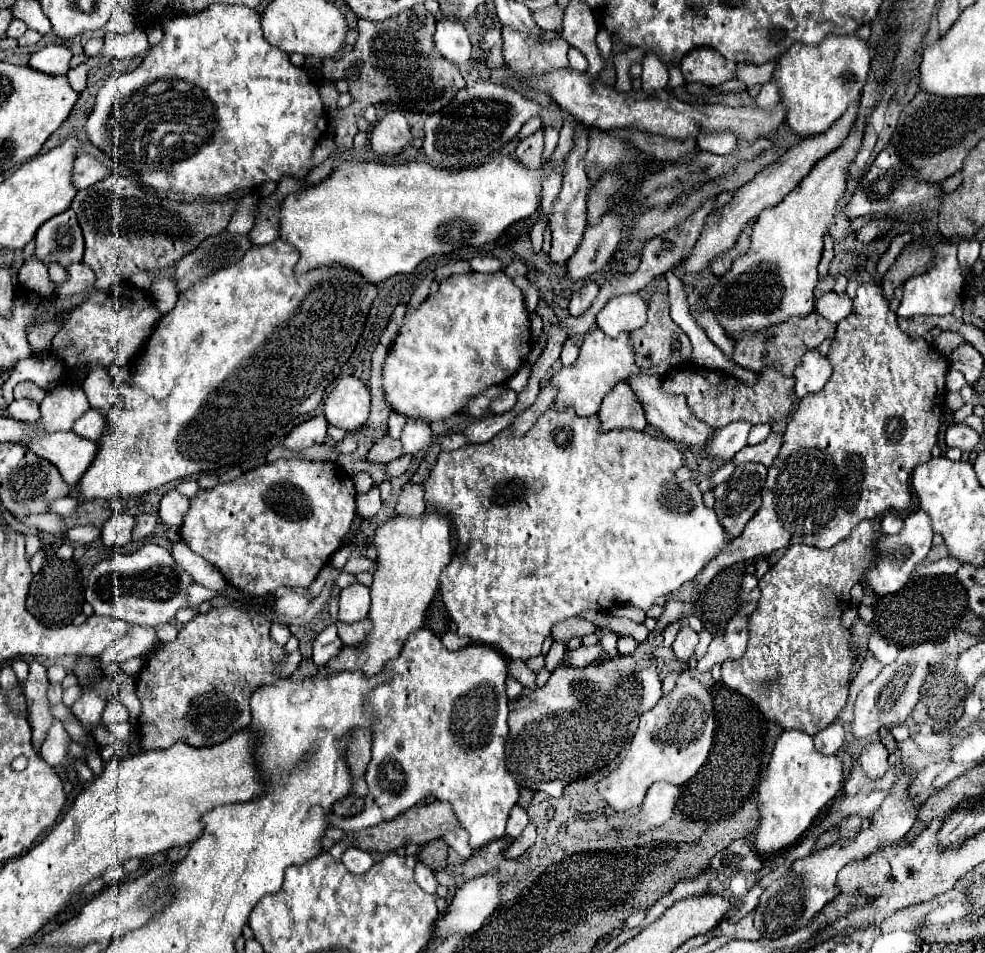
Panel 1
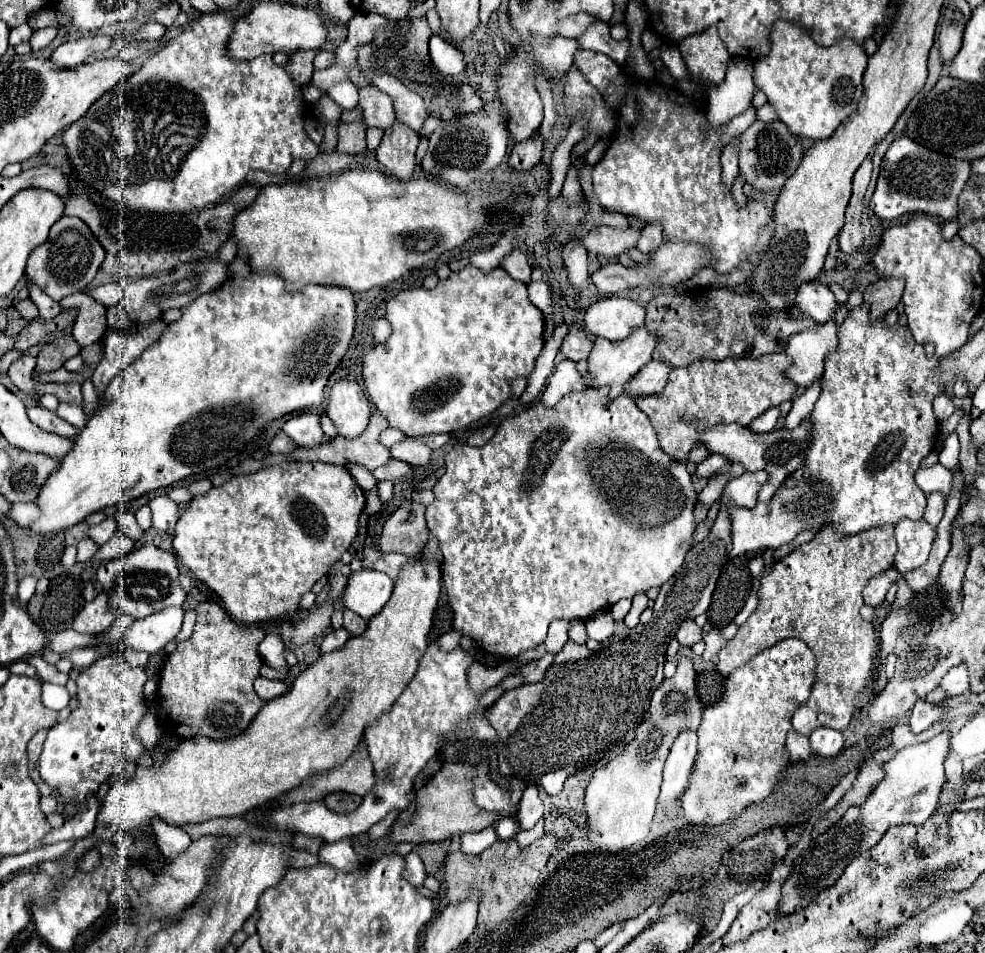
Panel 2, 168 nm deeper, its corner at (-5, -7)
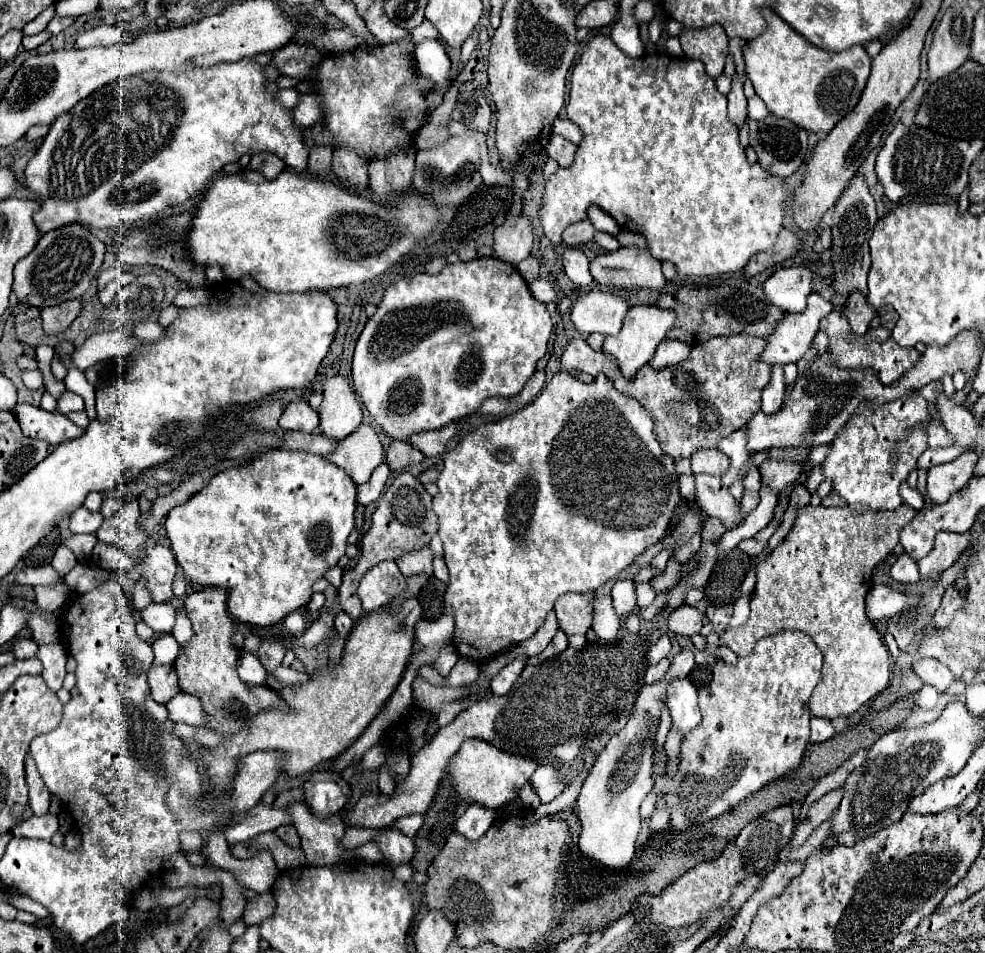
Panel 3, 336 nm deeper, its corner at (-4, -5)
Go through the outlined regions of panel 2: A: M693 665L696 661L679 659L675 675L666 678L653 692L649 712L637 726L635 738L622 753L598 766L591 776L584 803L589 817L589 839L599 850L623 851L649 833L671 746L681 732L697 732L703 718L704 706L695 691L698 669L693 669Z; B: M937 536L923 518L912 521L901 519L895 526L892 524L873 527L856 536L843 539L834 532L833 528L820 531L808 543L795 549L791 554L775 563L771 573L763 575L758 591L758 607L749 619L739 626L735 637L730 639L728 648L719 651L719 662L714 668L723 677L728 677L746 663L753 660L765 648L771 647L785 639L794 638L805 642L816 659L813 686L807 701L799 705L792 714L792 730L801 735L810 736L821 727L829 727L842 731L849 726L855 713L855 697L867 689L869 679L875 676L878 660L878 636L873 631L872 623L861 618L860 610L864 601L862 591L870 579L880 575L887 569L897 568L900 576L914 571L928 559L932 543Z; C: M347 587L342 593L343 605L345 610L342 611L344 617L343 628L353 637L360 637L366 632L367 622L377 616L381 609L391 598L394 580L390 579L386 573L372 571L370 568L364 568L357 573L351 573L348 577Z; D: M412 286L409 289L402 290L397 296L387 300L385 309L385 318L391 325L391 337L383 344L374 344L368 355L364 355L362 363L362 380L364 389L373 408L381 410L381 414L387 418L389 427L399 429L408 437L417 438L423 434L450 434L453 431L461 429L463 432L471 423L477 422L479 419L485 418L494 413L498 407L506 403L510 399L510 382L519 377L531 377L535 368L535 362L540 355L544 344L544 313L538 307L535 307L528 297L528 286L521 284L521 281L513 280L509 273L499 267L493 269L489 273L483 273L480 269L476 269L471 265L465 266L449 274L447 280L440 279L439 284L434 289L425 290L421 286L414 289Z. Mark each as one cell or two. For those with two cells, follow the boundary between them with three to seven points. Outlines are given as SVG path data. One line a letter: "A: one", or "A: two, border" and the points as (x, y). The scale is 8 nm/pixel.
A: one
B: two, border (894, 526), (893, 534), (897, 546), (893, 557), (894, 565)
C: two, border (345, 609), (347, 608), (355, 612), (367, 621)
D: one

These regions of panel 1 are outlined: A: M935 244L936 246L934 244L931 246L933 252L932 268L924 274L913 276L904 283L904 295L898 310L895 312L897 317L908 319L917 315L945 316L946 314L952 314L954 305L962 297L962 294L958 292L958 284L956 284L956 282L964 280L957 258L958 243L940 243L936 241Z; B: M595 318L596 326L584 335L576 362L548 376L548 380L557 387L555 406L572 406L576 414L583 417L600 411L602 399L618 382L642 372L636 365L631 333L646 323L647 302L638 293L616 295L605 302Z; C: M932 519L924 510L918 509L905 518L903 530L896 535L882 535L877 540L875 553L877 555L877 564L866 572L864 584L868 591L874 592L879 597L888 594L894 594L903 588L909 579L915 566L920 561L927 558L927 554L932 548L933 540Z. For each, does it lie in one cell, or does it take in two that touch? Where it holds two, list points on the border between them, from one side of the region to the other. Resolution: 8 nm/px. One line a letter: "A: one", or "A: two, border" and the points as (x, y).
A: one
B: two, border (596, 326), (611, 337), (616, 337), (623, 332), (630, 333)
C: one

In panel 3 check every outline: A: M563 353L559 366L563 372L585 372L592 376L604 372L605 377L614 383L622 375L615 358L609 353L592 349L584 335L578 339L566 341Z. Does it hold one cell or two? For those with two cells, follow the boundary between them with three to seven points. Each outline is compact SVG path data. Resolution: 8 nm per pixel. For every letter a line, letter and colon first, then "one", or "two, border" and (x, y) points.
A: one

